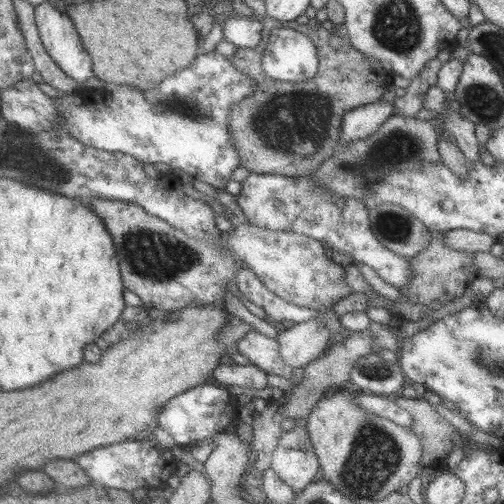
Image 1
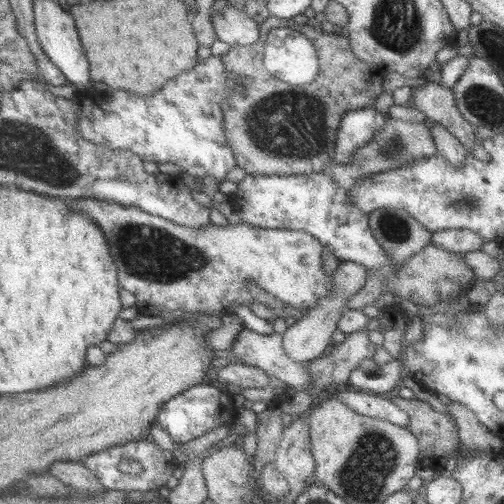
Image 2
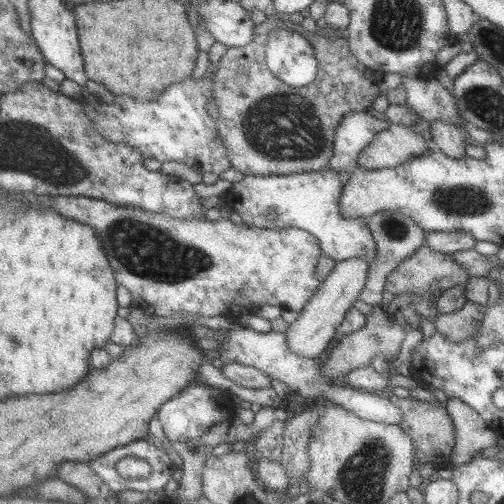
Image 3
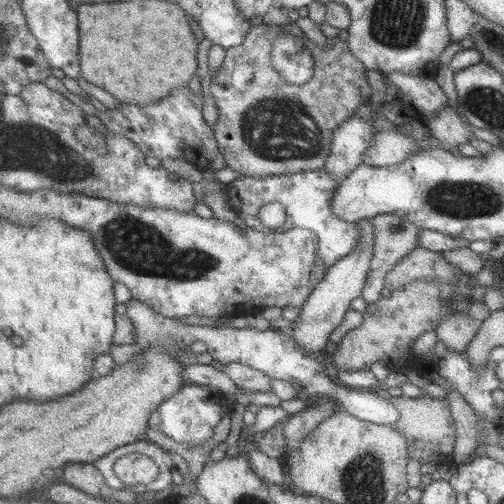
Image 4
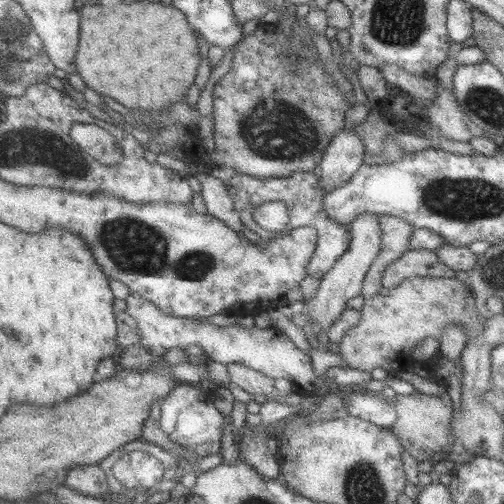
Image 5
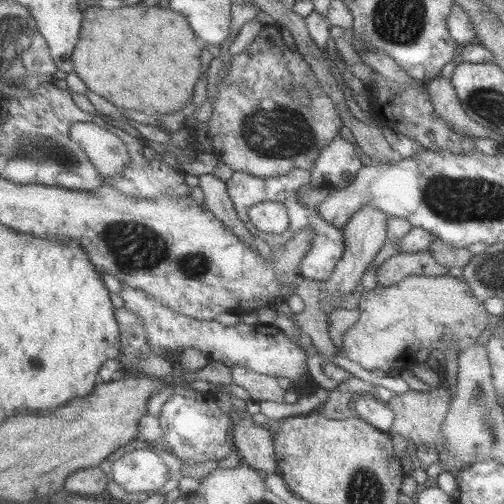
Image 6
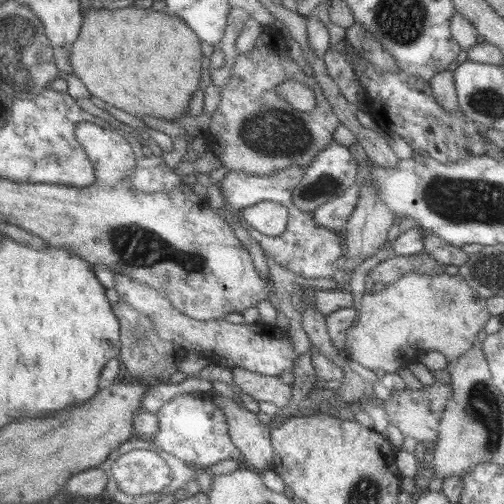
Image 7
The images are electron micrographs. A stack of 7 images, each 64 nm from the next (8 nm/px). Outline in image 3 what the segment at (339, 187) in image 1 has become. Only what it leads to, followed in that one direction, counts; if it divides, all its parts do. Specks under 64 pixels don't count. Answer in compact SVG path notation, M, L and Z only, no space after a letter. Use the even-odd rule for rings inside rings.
M393 124L379 132L375 142L361 154L357 168L363 170L387 170L403 166L413 158L419 158L433 150L433 142L425 140L421 134L415 134L411 126Z

